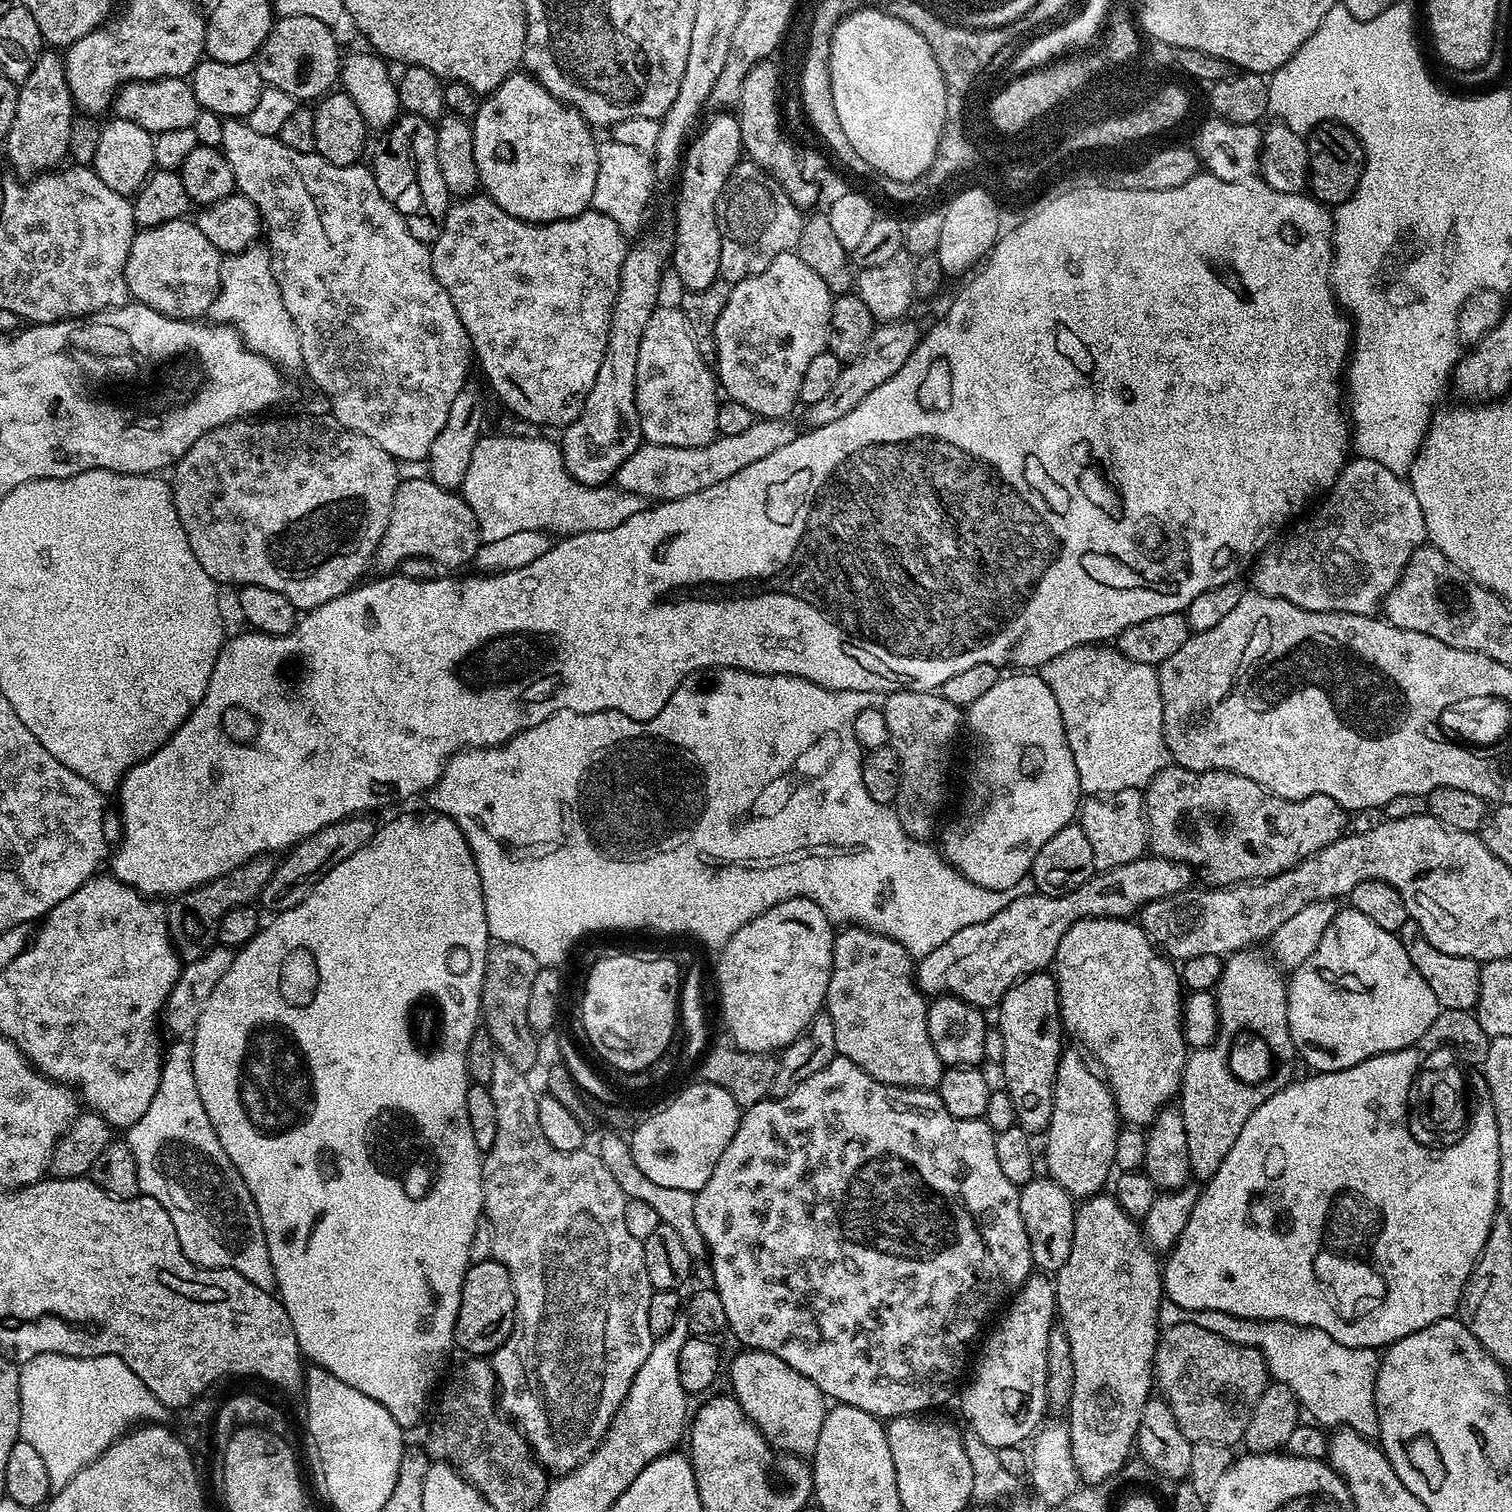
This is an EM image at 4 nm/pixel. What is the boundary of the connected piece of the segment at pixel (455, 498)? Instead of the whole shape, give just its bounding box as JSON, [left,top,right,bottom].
[374,478,481,570]

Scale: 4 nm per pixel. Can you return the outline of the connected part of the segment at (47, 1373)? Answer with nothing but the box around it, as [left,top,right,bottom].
[19,1352,166,1490]

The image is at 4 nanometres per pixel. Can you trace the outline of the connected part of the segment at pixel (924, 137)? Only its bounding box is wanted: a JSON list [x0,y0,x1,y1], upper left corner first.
[830,6,946,180]

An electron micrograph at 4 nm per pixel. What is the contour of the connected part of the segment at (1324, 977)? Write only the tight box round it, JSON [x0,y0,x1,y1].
[1288,906,1441,1073]

